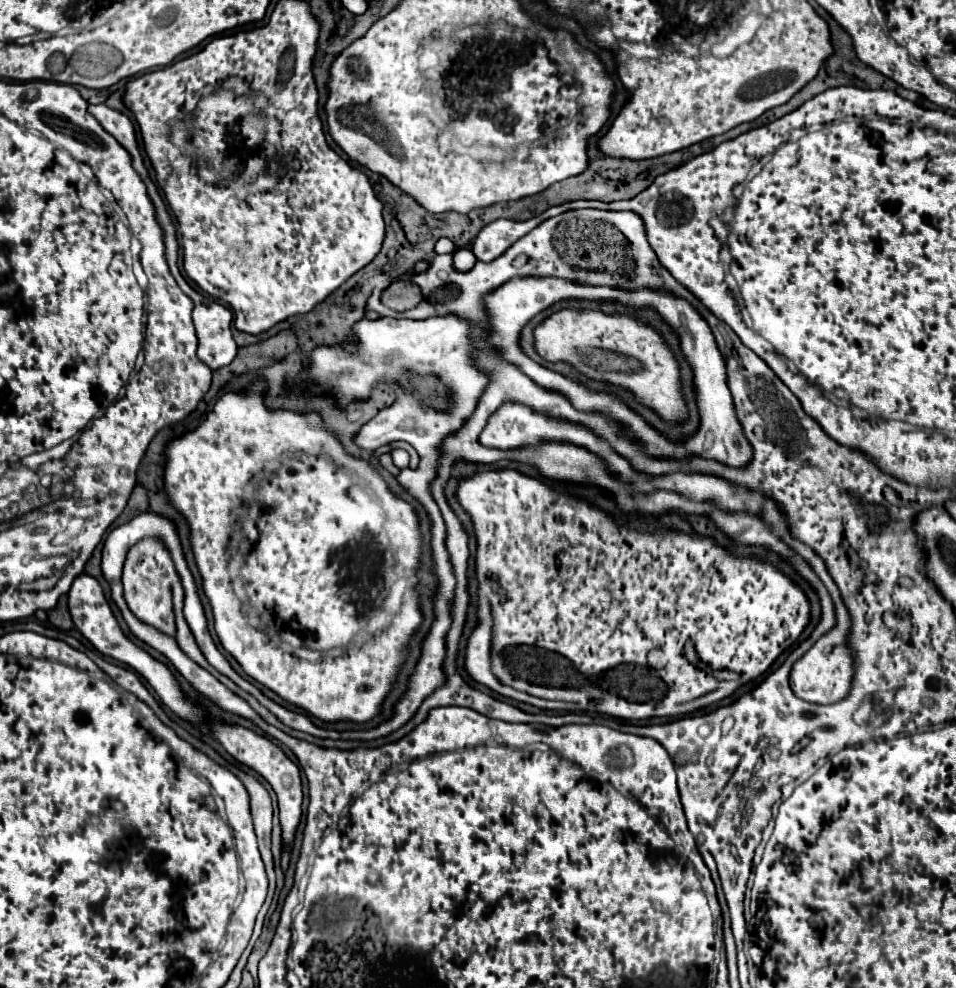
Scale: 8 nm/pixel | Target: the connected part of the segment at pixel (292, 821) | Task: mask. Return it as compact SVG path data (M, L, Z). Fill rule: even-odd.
M214 725L214 735L218 737L218 741L224 745L224 749L242 765L250 767L252 771L256 771L258 775L262 775L274 789L276 797L278 797L278 807L280 807L280 825L282 825L282 837L286 841L292 843L294 839L294 831L300 823L300 815L302 815L302 787L300 787L300 769L298 765L294 765L284 751L274 745L272 741L268 741L266 737L244 729L244 727L236 727L236 725Z

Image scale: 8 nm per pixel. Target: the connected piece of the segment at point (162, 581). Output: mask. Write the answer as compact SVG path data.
M144 539L142 543L138 543L138 547L130 549L130 555L126 559L126 567L124 567L124 599L128 603L128 609L146 625L158 629L160 633L176 639L178 647L190 657L194 659L194 663L198 663L200 667L204 667L206 671L210 671L214 675L214 667L210 667L210 663L206 663L202 651L198 651L198 645L194 643L194 637L190 635L190 629L186 627L184 617L178 617L172 605L172 587L168 585L170 579L174 577L174 563L170 559L170 553L166 551L166 547L162 547L162 543L156 543L156 539Z

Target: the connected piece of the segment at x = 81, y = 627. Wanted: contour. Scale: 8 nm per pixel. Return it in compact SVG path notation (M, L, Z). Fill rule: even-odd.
M82 573L82 575L74 581L72 591L68 593L68 607L70 607L70 615L72 615L72 619L74 619L76 629L94 645L96 651L100 651L102 655L112 657L112 659L116 659L116 661L120 661L120 663L126 663L126 665L130 665L136 673L140 673L140 675L154 687L154 691L160 695L160 699L164 701L164 705L166 705L172 713L176 713L178 717L190 719L192 723L202 721L204 711L202 711L200 707L192 705L190 701L186 701L186 697L184 697L184 693L180 691L178 681L172 677L170 669L168 669L164 663L152 659L144 649L136 647L136 645L122 633L122 629L120 629L118 621L114 619L112 609L110 609L106 597L104 597L104 593L102 593L102 587L100 587L100 583L98 583L94 577Z

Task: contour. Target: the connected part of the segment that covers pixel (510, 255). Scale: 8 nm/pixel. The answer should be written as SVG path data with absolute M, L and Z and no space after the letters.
M596 209L566 211L558 217L540 223L518 243L514 243L512 249L502 253L502 257L490 263L476 261L476 265L466 273L454 269L452 255L434 255L426 271L412 275L412 281L420 285L424 295L424 301L420 301L414 309L398 313L384 307L382 303L368 303L366 307L368 311L380 313L382 317L406 317L406 319L426 319L432 315L444 315L446 311L454 311L456 315L466 315L466 319L474 319L474 343L478 343L480 347L482 319L486 319L482 297L488 291L494 291L496 287L504 285L512 277L526 277L526 275L568 277L580 283L610 285L618 289L646 289L646 287L666 289L678 297L688 299L700 311L700 315L704 315L710 329L714 331L722 357L726 359L726 367L768 367L754 351L750 351L740 341L740 337L724 321L714 317L712 311L700 303L700 299L696 299L694 295L690 295L690 291L686 291L686 287L670 279L670 273L662 267L662 263L658 263L658 257L654 255L654 249L646 239L642 217L638 217L632 211L596 211Z

